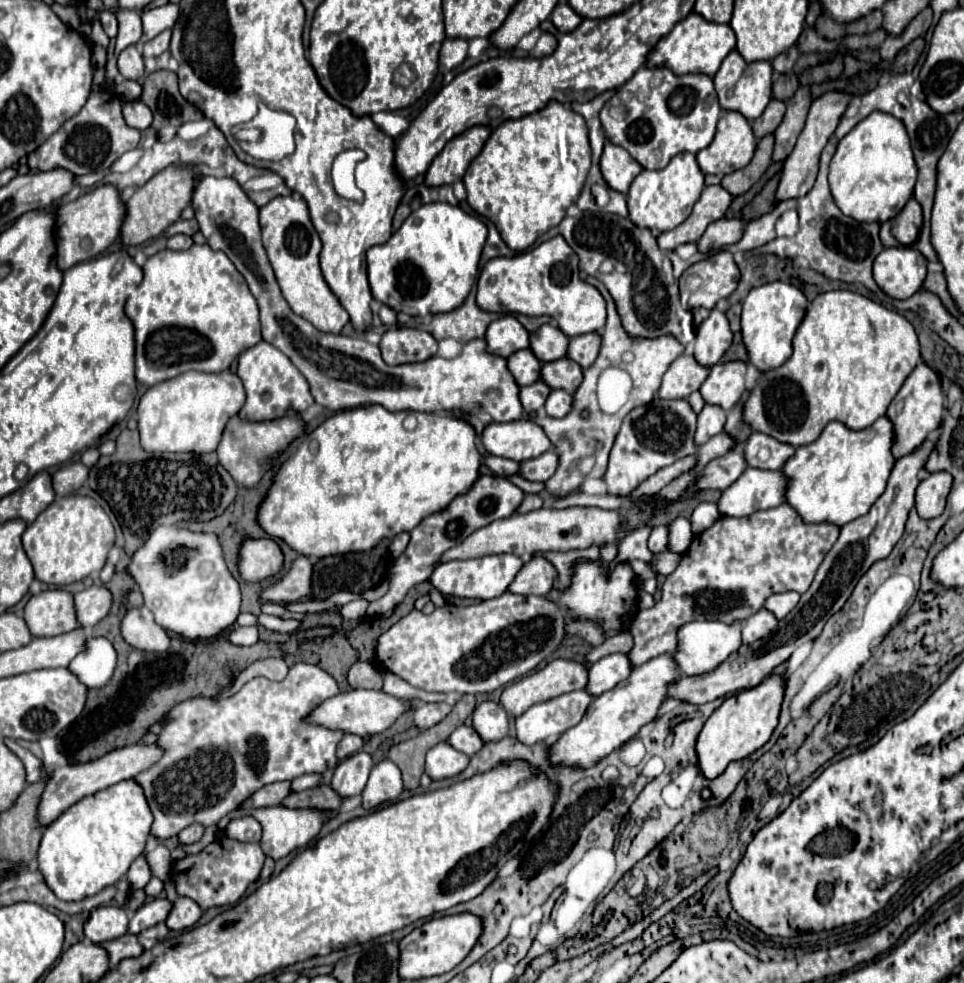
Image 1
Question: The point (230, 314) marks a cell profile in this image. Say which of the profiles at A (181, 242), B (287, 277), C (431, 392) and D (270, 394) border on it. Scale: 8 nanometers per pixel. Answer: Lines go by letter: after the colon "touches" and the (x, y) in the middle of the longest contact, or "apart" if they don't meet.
A: touches (179, 250)
B: apart
C: touches (245, 282)
D: touches (245, 350)

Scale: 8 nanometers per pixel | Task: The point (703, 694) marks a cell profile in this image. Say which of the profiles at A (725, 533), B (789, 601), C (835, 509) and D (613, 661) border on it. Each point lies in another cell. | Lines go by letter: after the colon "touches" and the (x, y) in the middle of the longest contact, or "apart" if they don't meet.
A: touches (822, 560)
B: touches (792, 608)
C: touches (875, 501)
D: apart

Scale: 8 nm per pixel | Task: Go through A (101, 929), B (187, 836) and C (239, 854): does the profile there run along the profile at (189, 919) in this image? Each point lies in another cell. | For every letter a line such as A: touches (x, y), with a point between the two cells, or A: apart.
A: apart
B: apart
C: touches (193, 900)

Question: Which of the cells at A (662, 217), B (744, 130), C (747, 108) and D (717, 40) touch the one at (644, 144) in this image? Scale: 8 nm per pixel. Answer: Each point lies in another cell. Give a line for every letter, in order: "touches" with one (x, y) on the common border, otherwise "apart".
A: touches (669, 161)
B: touches (713, 135)
C: touches (716, 93)
D: touches (675, 72)

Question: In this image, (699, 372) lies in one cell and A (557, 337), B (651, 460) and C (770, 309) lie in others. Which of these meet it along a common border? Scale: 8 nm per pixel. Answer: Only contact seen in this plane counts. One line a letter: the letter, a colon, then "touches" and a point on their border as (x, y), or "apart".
A: apart
B: touches (670, 399)
C: apart

